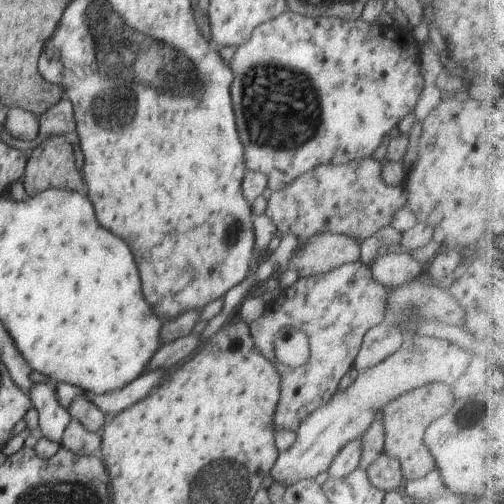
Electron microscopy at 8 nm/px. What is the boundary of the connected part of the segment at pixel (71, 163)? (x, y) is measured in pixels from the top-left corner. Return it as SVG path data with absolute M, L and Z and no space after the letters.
M54 136L46 143L33 143L27 149L29 155L22 177L26 194L32 198L46 190L65 189L70 191L80 190L82 186L82 171L76 168L73 147L65 136Z

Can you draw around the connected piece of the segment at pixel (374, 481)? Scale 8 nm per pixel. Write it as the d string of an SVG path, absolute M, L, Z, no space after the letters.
M385 453L380 454L367 469L370 483L386 493L399 490L404 483L401 463L396 458L391 458Z

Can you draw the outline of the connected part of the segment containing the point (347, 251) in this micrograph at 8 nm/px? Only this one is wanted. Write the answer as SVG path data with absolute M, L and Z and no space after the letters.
M322 232L308 238L308 242L294 250L290 267L298 270L298 276L305 278L326 274L341 265L360 261L360 242L350 236Z

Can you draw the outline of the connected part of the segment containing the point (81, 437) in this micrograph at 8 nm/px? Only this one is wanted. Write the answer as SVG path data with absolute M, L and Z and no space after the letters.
M71 418L68 427L64 430L60 446L80 456L93 455L99 453L101 449L100 436L100 432L90 432L84 428L82 422Z

